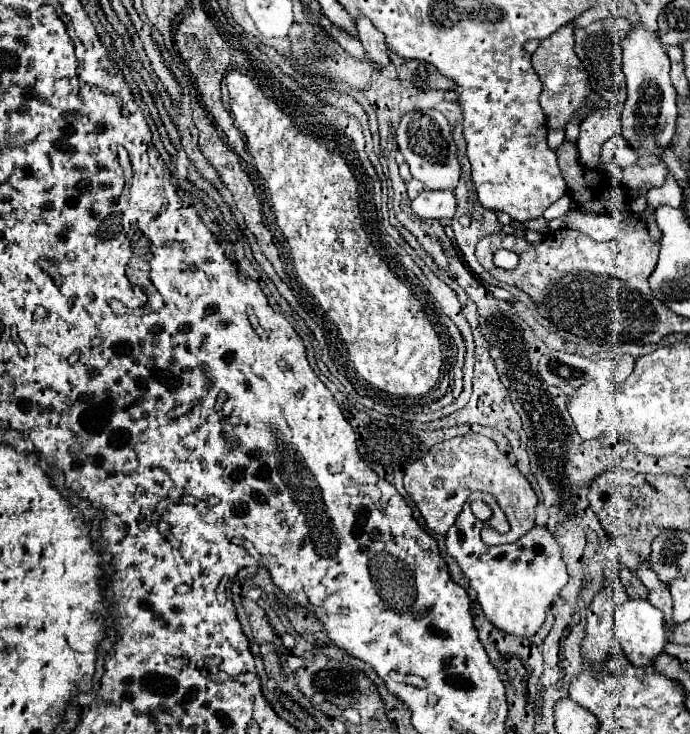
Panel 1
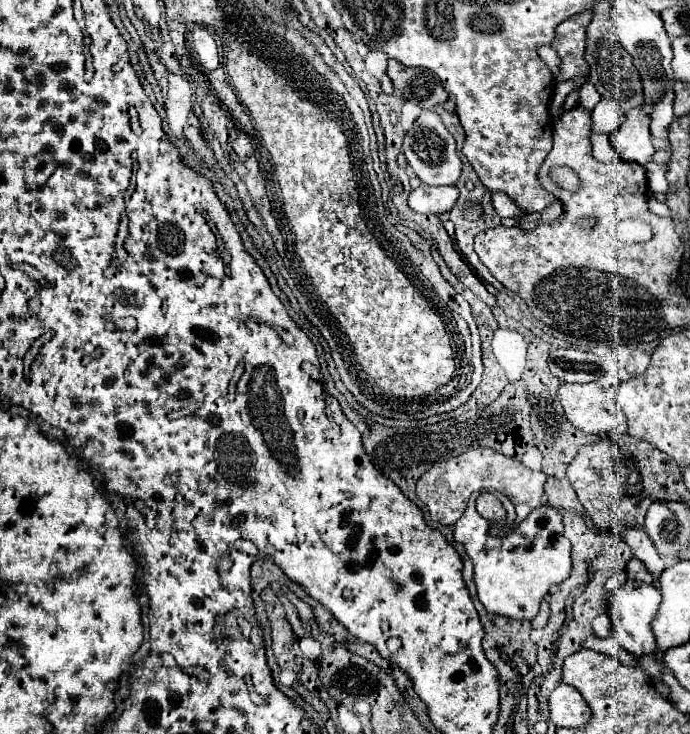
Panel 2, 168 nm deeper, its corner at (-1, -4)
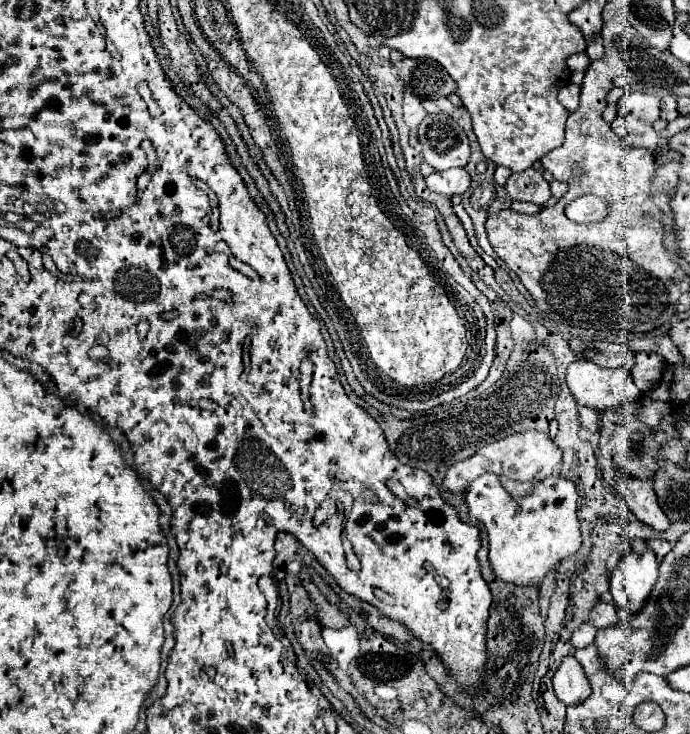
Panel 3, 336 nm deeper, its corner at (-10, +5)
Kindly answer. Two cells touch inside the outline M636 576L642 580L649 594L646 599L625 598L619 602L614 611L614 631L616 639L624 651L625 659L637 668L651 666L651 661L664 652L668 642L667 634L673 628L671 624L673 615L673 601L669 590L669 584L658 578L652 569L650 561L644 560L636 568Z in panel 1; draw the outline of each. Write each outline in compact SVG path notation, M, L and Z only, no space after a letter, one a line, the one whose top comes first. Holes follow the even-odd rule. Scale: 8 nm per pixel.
M648 559L638 565L636 568L636 576L642 580L645 588L648 589L649 594L647 599L652 605L655 605L656 608L660 609L660 612L664 615L667 630L671 631L673 628L671 624L673 601L669 590L669 584L664 583L664 581L658 578L657 573L652 569Z
M625 598L624 602L617 604L614 613L614 637L624 651L625 659L637 668L651 666L651 661L664 652L668 642L668 630L663 613L647 598Z

